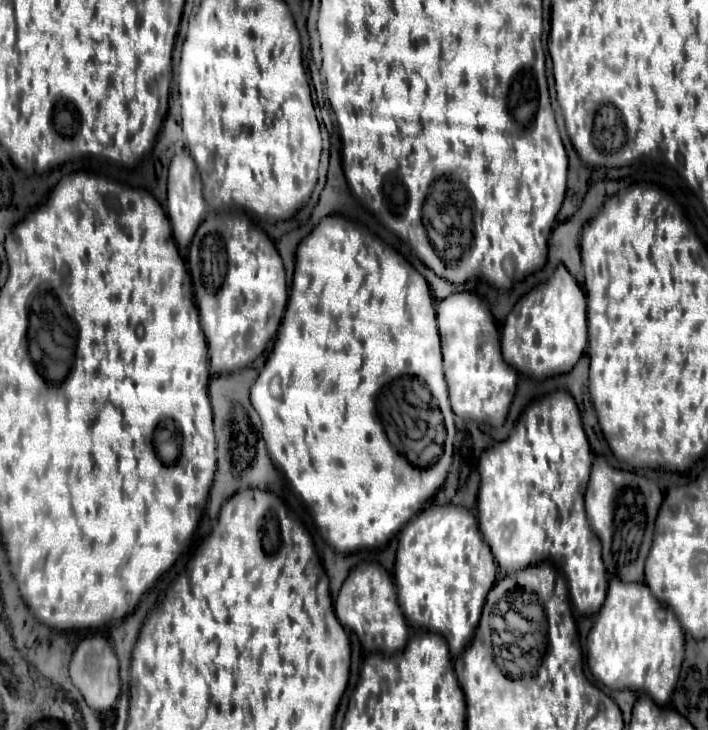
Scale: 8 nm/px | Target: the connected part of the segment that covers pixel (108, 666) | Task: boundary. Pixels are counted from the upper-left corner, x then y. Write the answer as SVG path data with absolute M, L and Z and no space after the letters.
M86 636L74 650L72 662L70 662L70 678L74 686L82 692L84 700L92 710L104 712L116 704L116 698L120 694L120 676L118 676L118 660L110 646L110 642L104 636Z

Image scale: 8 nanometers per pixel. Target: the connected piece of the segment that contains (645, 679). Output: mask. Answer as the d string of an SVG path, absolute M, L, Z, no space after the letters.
M610 580L610 588L606 594L606 600L598 612L598 618L588 634L588 666L592 674L606 684L608 688L630 688L634 692L648 694L658 706L664 706L670 700L670 694L676 686L682 660L684 660L684 632L678 620L670 610L666 610L666 616L658 616L658 608L662 604L652 596L650 588L646 588L644 582L626 584L622 580Z

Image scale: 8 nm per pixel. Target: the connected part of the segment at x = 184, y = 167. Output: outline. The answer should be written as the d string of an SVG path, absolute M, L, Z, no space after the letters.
M186 148L174 154L168 168L168 198L166 198L166 214L172 224L174 240L180 248L186 248L198 228L198 224L206 218L206 200L202 200L202 182L198 180L198 168L194 168L194 160L190 160L190 152Z

